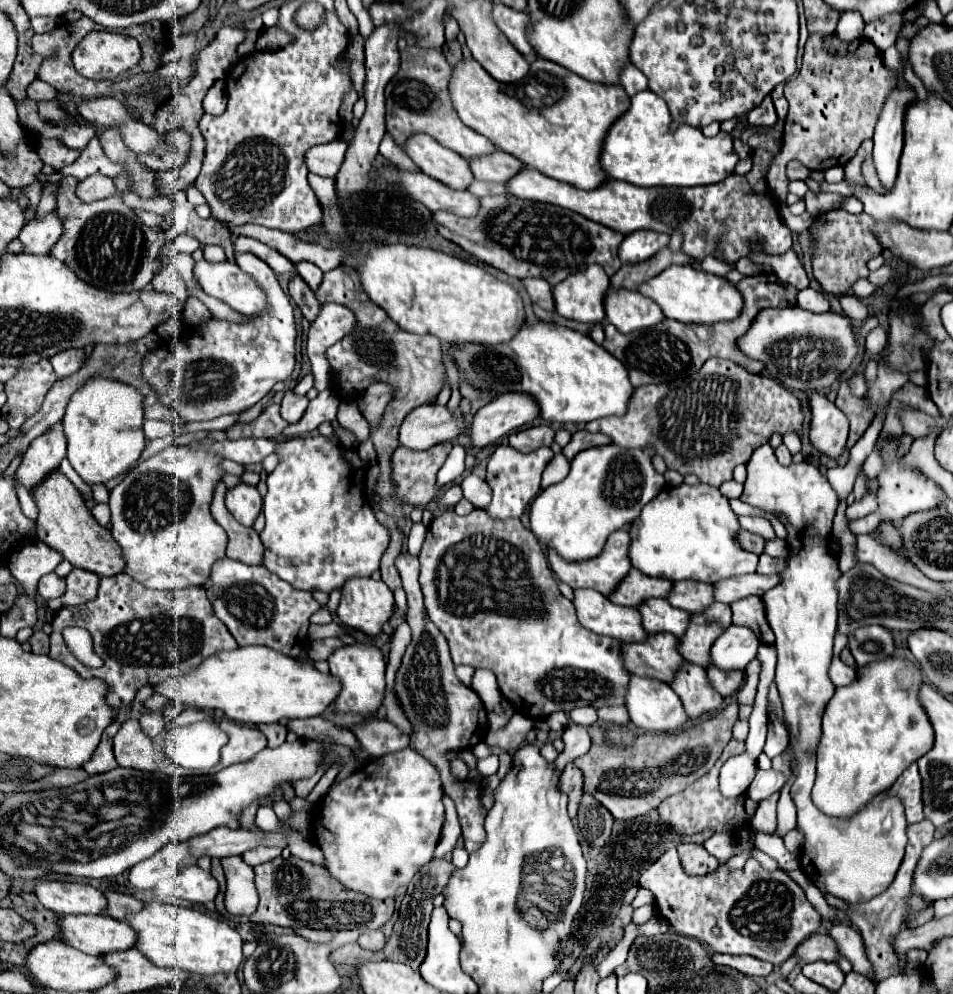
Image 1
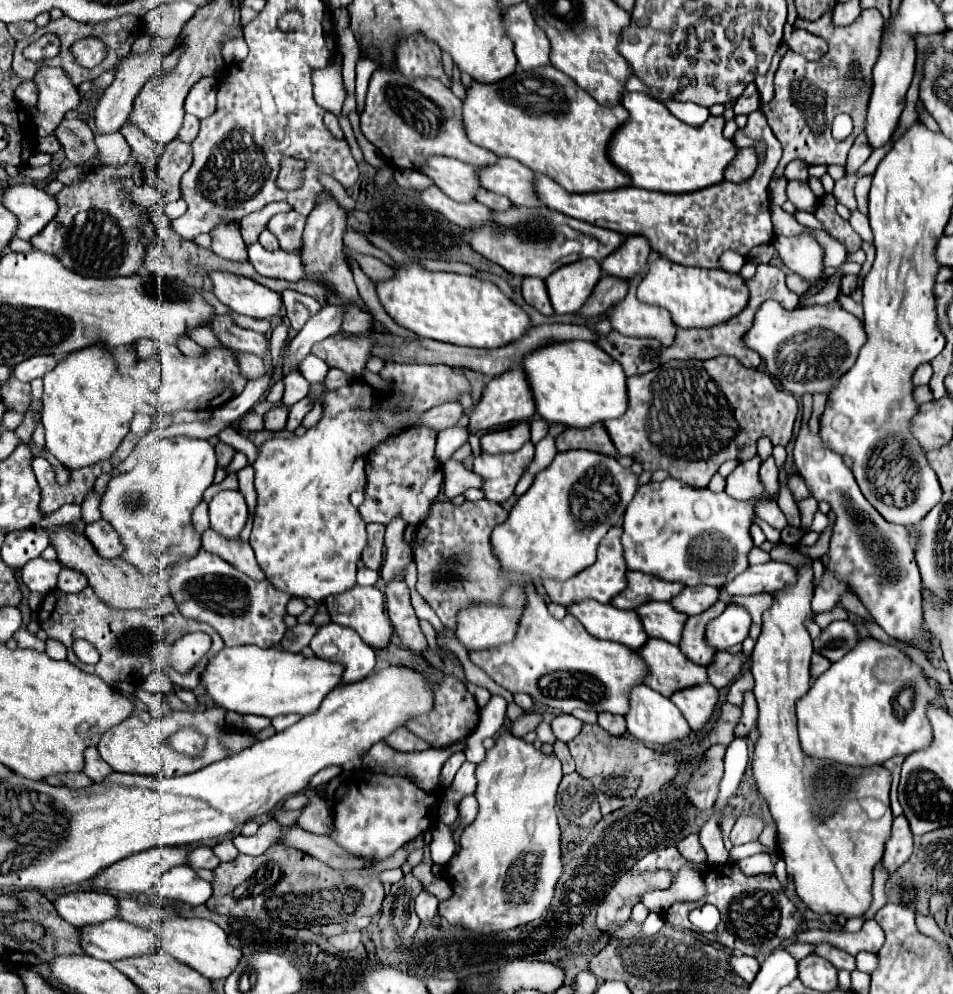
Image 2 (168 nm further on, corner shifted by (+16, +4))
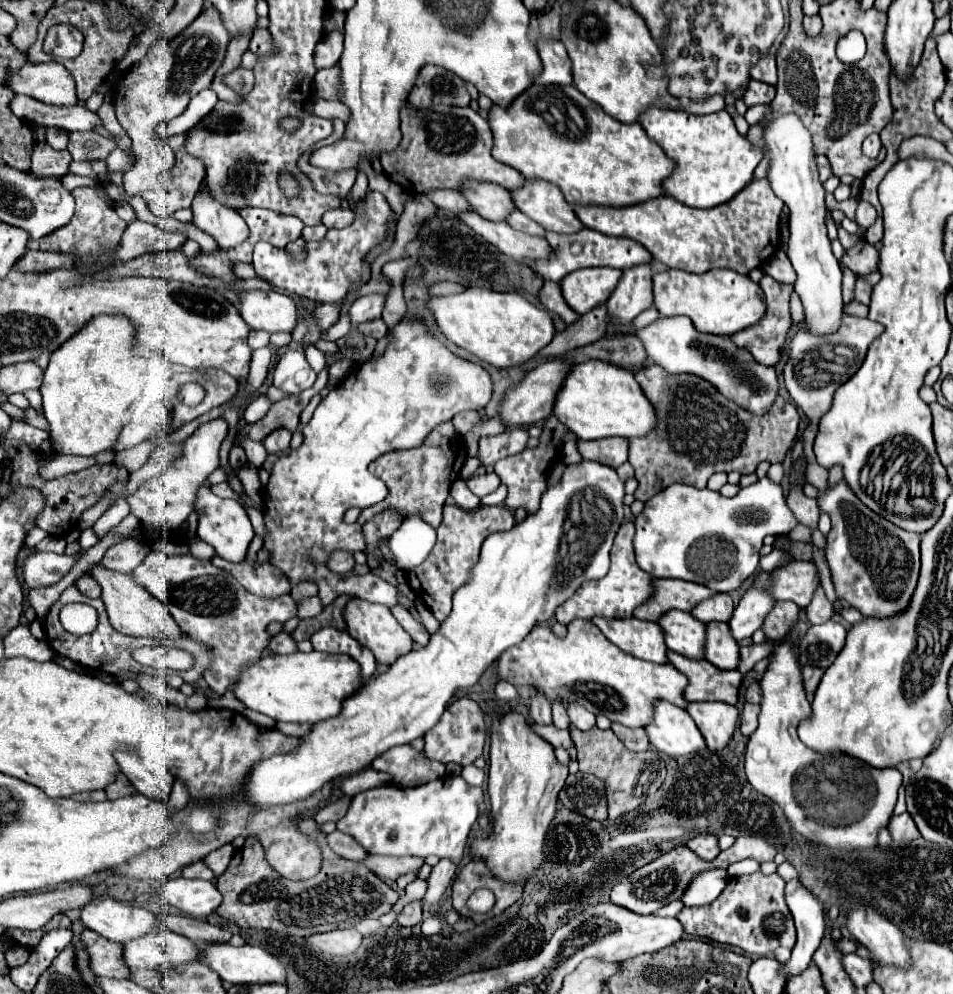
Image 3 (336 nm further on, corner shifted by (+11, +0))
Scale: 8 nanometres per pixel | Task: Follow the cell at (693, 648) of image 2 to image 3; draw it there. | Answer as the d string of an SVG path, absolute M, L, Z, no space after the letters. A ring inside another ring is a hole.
M709 623L707 625L707 641L705 641L705 657L719 669L737 669L741 657L737 641L729 633L727 623Z

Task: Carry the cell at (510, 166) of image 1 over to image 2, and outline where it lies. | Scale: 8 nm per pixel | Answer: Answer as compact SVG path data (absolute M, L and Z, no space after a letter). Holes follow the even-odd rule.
M498 157L494 165L478 169L482 187L506 195L514 205L542 205L532 189L534 173L516 159Z

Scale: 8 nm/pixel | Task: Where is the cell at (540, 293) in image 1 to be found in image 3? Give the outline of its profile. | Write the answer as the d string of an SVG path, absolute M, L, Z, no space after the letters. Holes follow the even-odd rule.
M545 281L541 293L539 293L539 299L541 303L545 305L545 309L549 309L551 313L557 313L561 315L561 319L571 325L573 321L577 321L577 317L581 317L579 313L573 313L567 305L565 305L565 299L563 299L563 293L561 293L561 285L555 283L555 281Z

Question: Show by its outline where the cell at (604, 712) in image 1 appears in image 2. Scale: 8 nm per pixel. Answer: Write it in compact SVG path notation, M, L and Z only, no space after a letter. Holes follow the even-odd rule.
M600 713L598 715L598 725L606 729L612 735L624 735L626 733L626 723L622 715L612 715L612 713Z

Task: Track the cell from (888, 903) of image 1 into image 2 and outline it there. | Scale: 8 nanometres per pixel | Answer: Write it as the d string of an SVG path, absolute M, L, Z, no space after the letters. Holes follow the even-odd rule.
M904 815L896 817L892 823L892 835L886 843L882 865L888 873L894 873L912 855L912 831Z

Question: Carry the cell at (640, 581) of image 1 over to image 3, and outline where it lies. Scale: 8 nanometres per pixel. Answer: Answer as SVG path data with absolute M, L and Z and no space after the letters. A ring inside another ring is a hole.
M657 579L655 581L655 595L643 603L641 607L635 609L637 619L647 619L647 621L659 621L659 617L671 609L679 611L691 611L695 605L701 601L717 595L717 591L699 585L699 583L689 583L681 579Z

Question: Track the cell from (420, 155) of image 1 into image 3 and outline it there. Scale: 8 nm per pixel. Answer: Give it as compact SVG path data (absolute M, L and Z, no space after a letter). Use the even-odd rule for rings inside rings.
M469 181L463 189L463 195L473 209L489 221L507 221L509 213L515 209L511 193L501 185Z

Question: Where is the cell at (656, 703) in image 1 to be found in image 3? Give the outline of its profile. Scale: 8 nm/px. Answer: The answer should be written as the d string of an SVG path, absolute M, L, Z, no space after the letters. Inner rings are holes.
M669 701L655 703L655 717L645 731L651 745L669 757L681 757L707 747L691 715Z

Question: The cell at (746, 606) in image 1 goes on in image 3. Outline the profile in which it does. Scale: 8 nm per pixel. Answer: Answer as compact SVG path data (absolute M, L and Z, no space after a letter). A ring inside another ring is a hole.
M777 601L773 611L767 615L763 623L763 631L767 639L781 641L787 637L787 633L797 625L799 621L799 607L793 605L793 601Z

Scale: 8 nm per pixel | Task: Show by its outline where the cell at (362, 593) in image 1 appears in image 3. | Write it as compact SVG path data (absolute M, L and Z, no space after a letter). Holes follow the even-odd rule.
M351 599L345 609L345 621L347 621L347 633L361 645L365 645L369 651L373 651L377 663L393 665L401 655L413 649L413 639L405 633L405 629L397 623L397 619L385 605L369 603L363 599Z

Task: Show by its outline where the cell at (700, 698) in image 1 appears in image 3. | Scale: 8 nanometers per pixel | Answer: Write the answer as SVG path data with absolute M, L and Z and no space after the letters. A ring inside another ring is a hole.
M715 701L715 703L689 703L687 713L703 733L711 751L721 751L733 739L735 723L739 717L737 707Z

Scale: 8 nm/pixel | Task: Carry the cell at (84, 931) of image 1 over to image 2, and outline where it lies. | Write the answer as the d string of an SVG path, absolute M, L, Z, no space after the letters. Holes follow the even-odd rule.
M112 919L112 921L102 921L100 925L88 925L88 929L80 929L80 947L84 953L90 957L102 959L102 961L116 961L116 959L126 959L134 955L144 955L144 953L156 953L158 951L158 939L154 931L140 929L132 923L126 923L122 919Z

